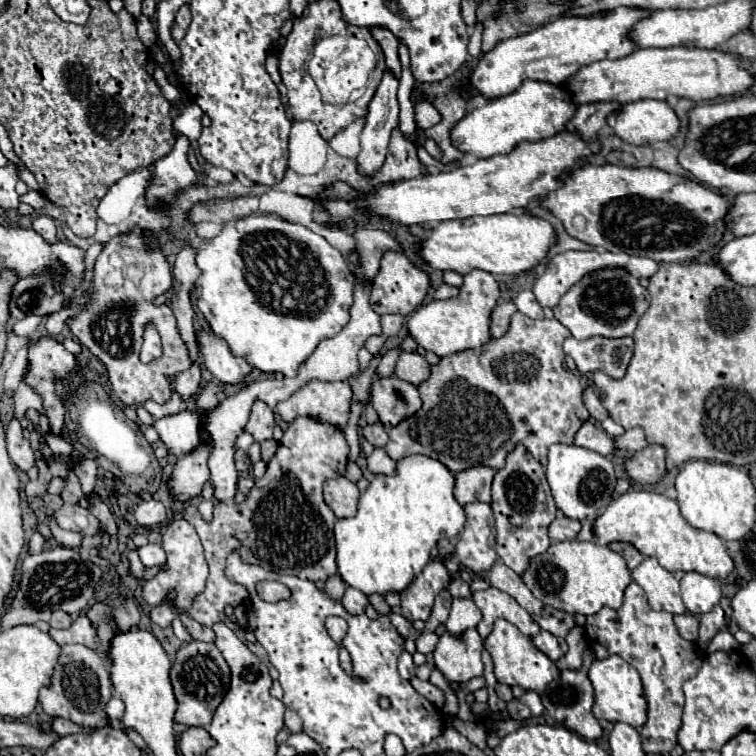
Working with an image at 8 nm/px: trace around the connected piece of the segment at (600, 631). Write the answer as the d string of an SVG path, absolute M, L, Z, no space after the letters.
M636 581L626 587L624 605L620 609L604 607L596 615L588 617L586 635L598 659L606 659L608 655L620 655L640 673L644 695L648 701L648 721L640 729L644 751L648 755L672 751L676 747L676 733L682 725L682 683L694 677L704 663L704 655L698 645L678 635L672 613L650 609L644 589Z

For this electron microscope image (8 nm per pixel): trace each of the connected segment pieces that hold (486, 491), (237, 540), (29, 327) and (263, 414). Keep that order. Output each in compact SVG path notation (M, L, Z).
M474 465L466 471L456 473L456 489L454 495L460 505L472 503L472 501L484 501L490 503L490 485L494 477L494 469L486 465Z
M296 417L284 431L264 477L256 481L242 503L216 503L212 521L204 521L196 505L188 505L182 517L196 529L210 567L206 589L194 599L188 615L212 627L226 619L226 605L236 607L249 596L244 586L232 583L224 573L230 551L238 551L244 563L308 581L326 581L330 575L336 575L334 523L338 517L322 499L322 483L328 477L344 475L346 463L348 443L340 427L314 417Z
M30 315L30 317L26 317L26 319L20 319L20 321L14 321L12 323L12 331L14 331L14 335L20 335L20 337L28 337L36 327L38 327L38 323L42 321L42 317L34 317L34 315Z
M260 399L254 401L252 405L252 413L250 413L250 419L244 427L244 431L248 431L256 443L262 443L266 439L272 439L272 431L276 427L276 421L274 421L274 411Z

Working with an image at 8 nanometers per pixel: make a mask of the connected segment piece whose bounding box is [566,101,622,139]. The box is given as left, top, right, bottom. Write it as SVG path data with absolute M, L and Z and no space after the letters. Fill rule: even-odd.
M596 101L596 103L586 103L580 105L580 109L576 109L574 117L570 119L570 123L566 125L568 131L580 131L580 135L584 139L592 139L598 129L602 129L606 125L606 119L610 113L618 111L622 107L622 103L616 101Z

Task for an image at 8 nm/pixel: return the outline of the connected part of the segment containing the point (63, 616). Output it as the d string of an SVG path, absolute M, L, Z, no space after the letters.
M54 611L52 613L52 619L50 619L50 627L56 627L56 629L68 629L72 623L72 617L64 611Z

